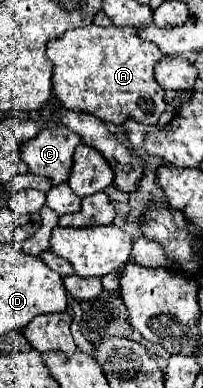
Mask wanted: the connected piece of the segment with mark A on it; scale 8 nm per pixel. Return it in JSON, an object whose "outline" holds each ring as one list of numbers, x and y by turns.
{"outline":[[81,27,47,43,53,63,53,93,65,109,91,113,105,123,121,127,127,119,157,125,163,115,165,91,155,81,155,63,165,55,151,41,143,41,133,27]]}

